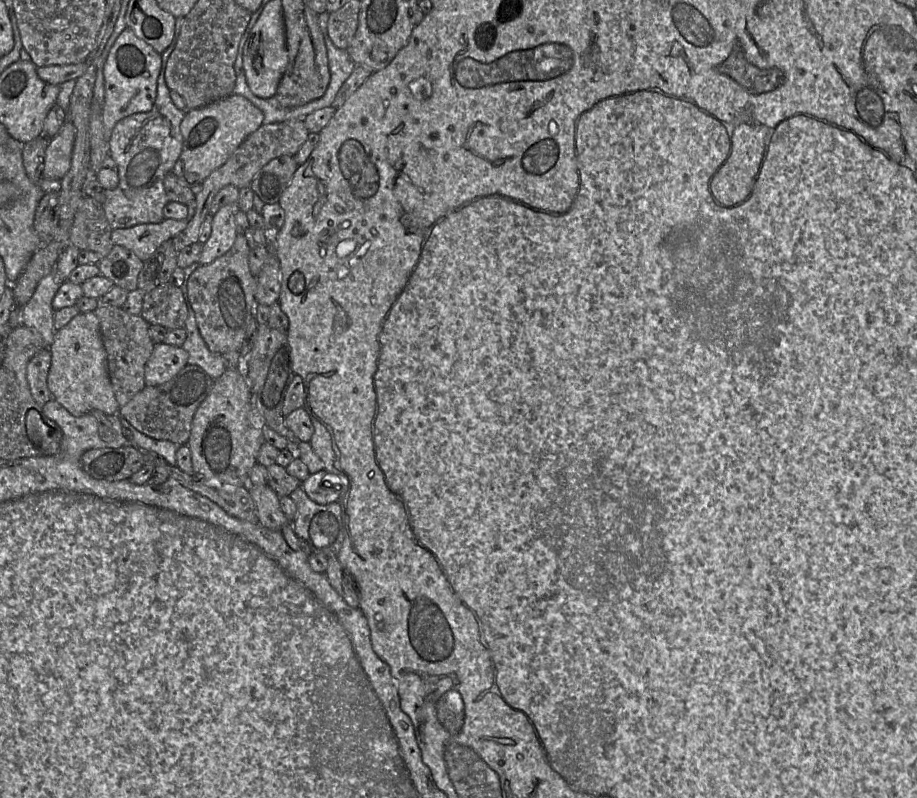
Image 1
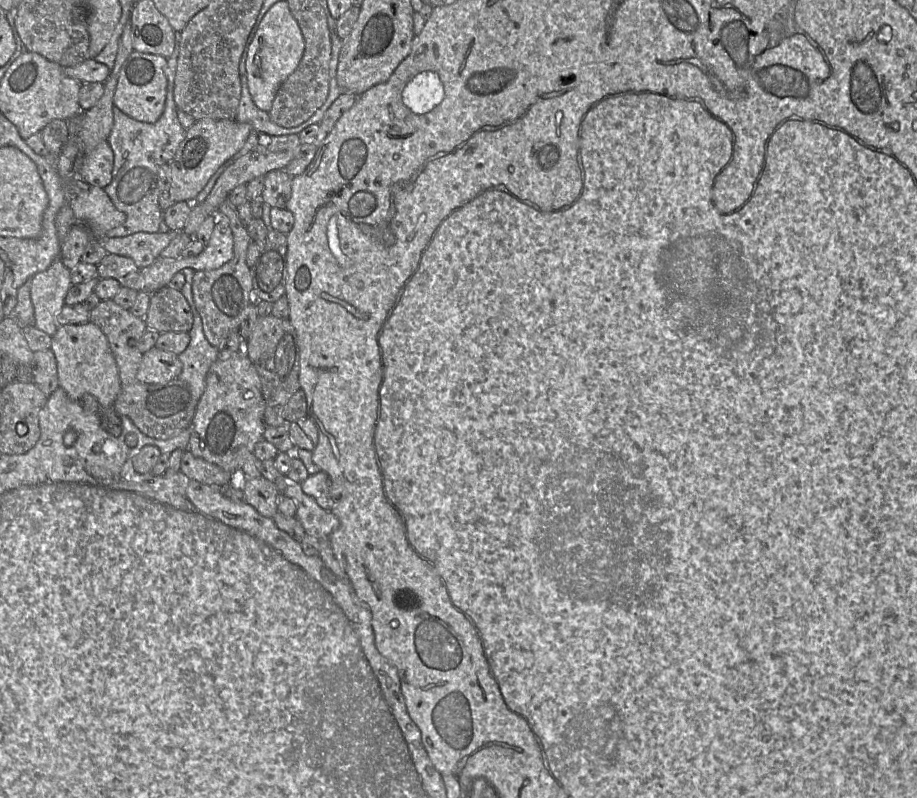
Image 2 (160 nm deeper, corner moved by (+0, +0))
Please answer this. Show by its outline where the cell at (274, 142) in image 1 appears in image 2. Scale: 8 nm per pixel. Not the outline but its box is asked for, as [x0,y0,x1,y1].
[203,134,300,214]

